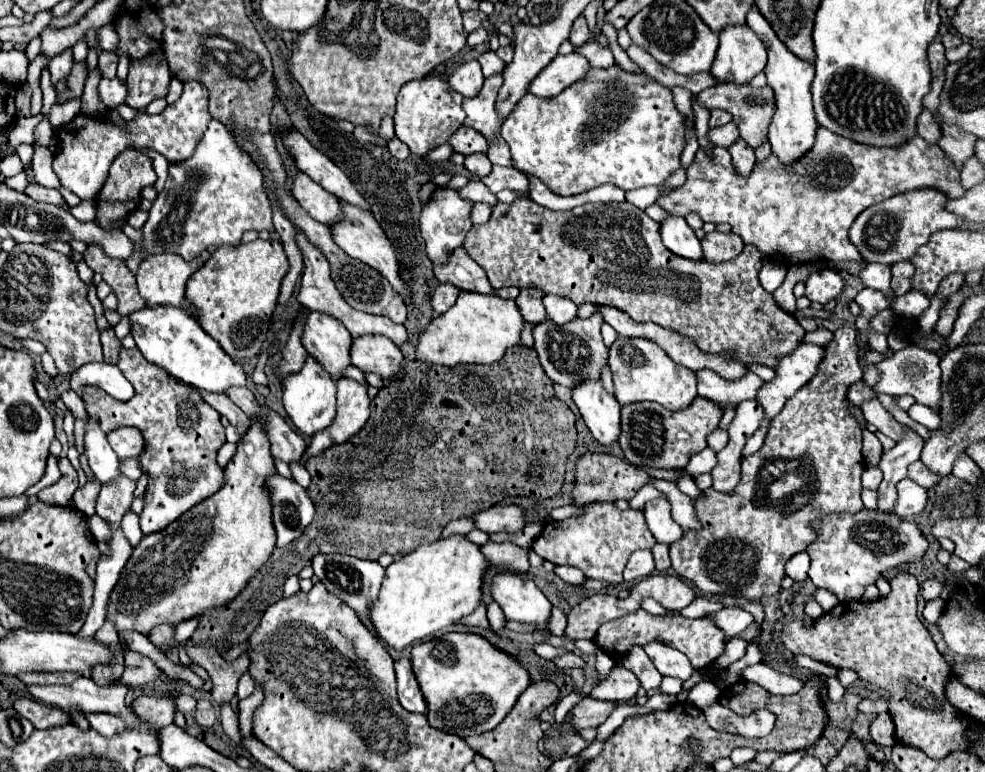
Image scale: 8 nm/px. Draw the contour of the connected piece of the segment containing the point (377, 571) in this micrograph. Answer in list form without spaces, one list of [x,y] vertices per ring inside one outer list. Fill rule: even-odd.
[[[318,554],[312,560],[314,574],[320,576],[322,584],[328,592],[344,600],[366,624],[370,624],[370,608],[378,598],[382,580],[384,580],[384,568],[376,560],[362,560],[346,554]]]

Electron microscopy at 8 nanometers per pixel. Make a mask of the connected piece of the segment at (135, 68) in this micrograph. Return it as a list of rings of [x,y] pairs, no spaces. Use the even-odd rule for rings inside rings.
[[[152,52],[152,56],[132,58],[128,72],[128,96],[126,104],[136,110],[144,110],[154,98],[164,98],[168,94],[168,84],[172,74],[168,70],[166,56],[162,52]]]

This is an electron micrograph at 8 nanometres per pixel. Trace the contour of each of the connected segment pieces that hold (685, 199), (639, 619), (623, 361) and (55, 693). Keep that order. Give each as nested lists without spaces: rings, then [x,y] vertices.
[[[820,126],[814,146],[802,158],[792,164],[784,164],[774,154],[770,154],[764,162],[756,162],[750,176],[740,176],[736,172],[726,148],[712,148],[710,152],[698,150],[692,164],[688,166],[686,184],[668,194],[660,194],[656,204],[682,216],[688,212],[698,212],[704,222],[728,222],[732,232],[738,234],[744,244],[752,244],[768,260],[778,260],[788,266],[812,260],[864,262],[860,250],[848,238],[848,230],[856,216],[872,204],[916,188],[938,188],[946,192],[948,198],[960,198],[966,192],[960,184],[960,168],[948,160],[944,150],[940,150],[936,144],[928,144],[920,136],[916,136],[912,144],[904,144],[904,148],[872,148],[836,136],[834,132]]]
[[[636,610],[634,614],[628,614],[624,618],[616,618],[612,622],[606,622],[600,626],[596,634],[596,644],[600,644],[604,650],[608,650],[614,658],[620,658],[626,654],[634,644],[644,646],[648,642],[666,642],[672,648],[684,652],[696,670],[708,668],[722,652],[724,652],[724,634],[716,628],[716,624],[710,618],[698,618],[698,620],[688,620],[684,616],[654,616],[646,610]]]
[[[618,338],[610,346],[608,364],[614,378],[614,394],[622,406],[632,402],[652,400],[666,406],[668,410],[682,410],[690,406],[690,402],[698,396],[696,372],[674,362],[670,356],[666,356],[666,352],[658,344],[652,344],[650,340]]]
[[[78,678],[70,686],[28,686],[28,692],[46,704],[54,704],[64,712],[108,712],[120,716],[130,728],[138,726],[138,716],[124,704],[124,688],[120,684],[100,688],[90,678]]]

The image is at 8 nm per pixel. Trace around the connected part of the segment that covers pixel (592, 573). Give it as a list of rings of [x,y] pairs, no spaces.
[[[594,502],[588,504],[586,514],[570,516],[560,522],[546,522],[540,536],[534,540],[532,550],[552,562],[576,566],[584,572],[586,578],[602,580],[606,584],[622,584],[622,570],[636,550],[650,550],[656,544],[652,532],[646,526],[644,514],[640,510],[622,512],[612,502]]]

